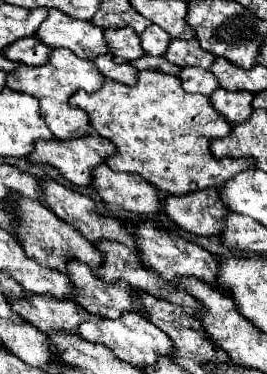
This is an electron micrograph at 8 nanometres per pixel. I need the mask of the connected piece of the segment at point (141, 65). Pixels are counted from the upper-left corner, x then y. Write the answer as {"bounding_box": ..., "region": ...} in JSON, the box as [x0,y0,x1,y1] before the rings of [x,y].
{"bounding_box":[131,54,179,74],"region":[[[145,54],[143,58],[137,58],[135,62],[131,62],[137,70],[159,70],[159,72],[167,72],[167,74],[179,74],[179,66],[175,66],[173,62],[167,62],[167,58],[163,56],[149,56]]]}

